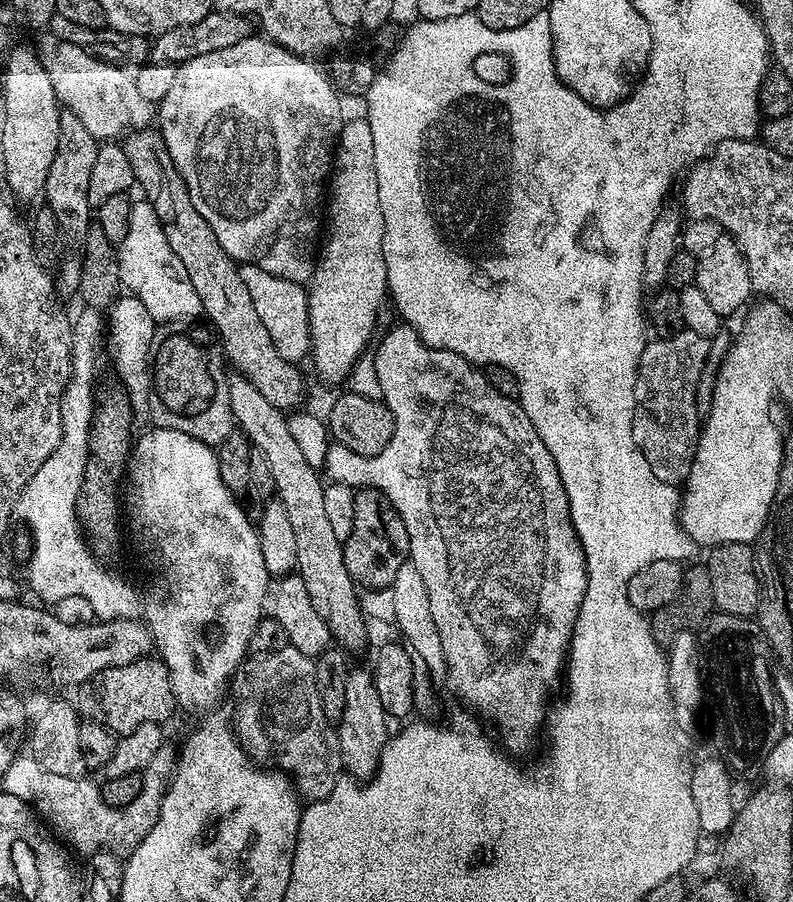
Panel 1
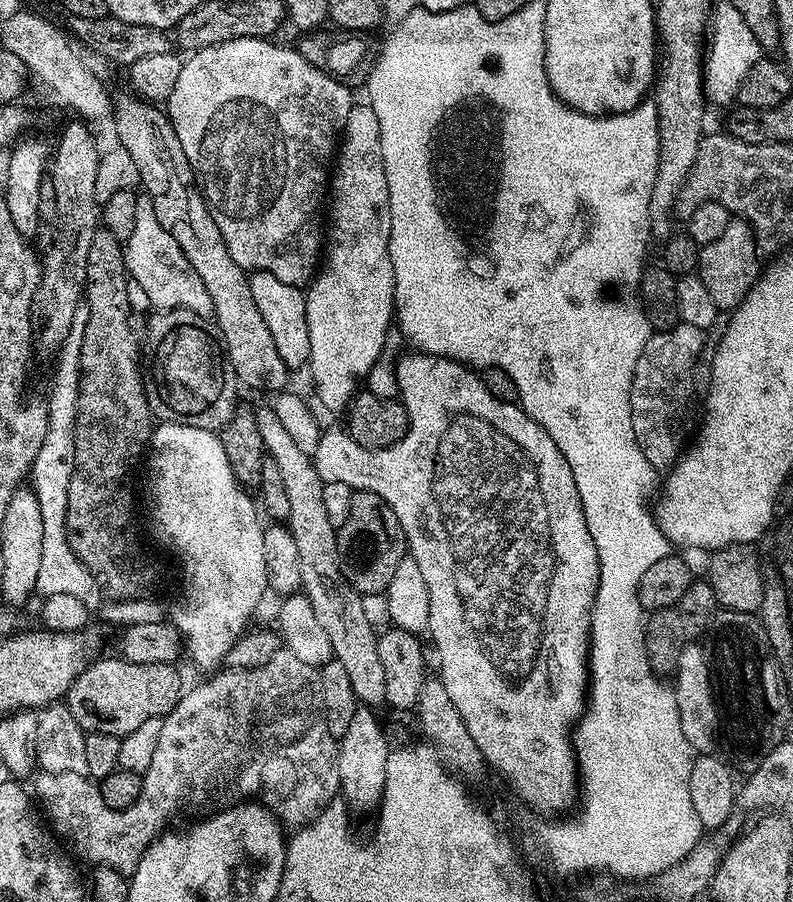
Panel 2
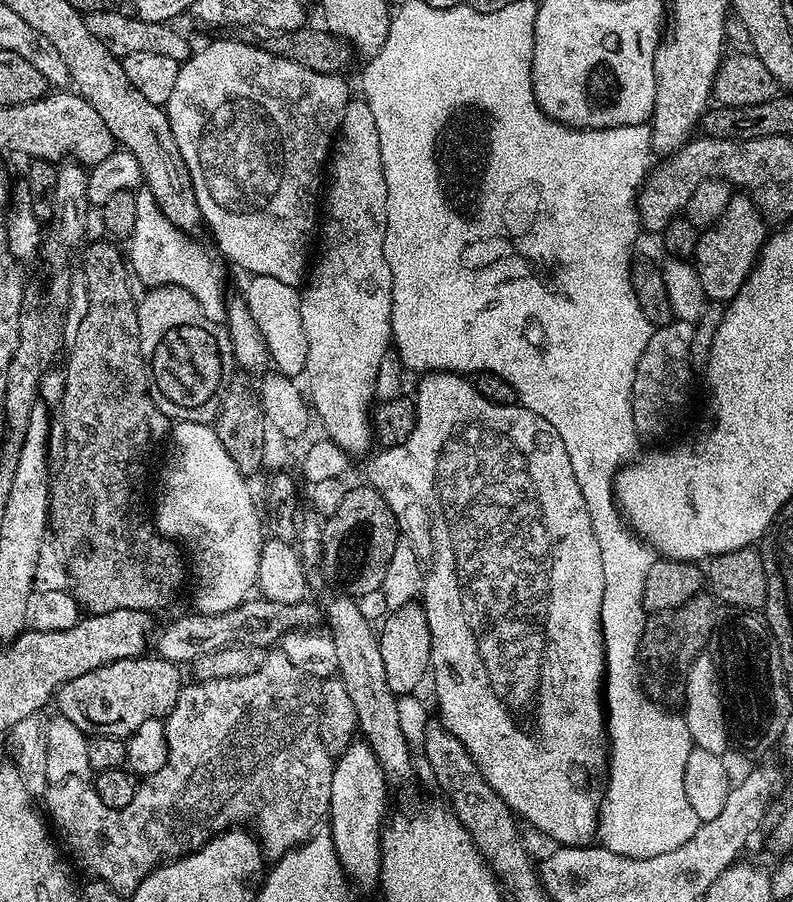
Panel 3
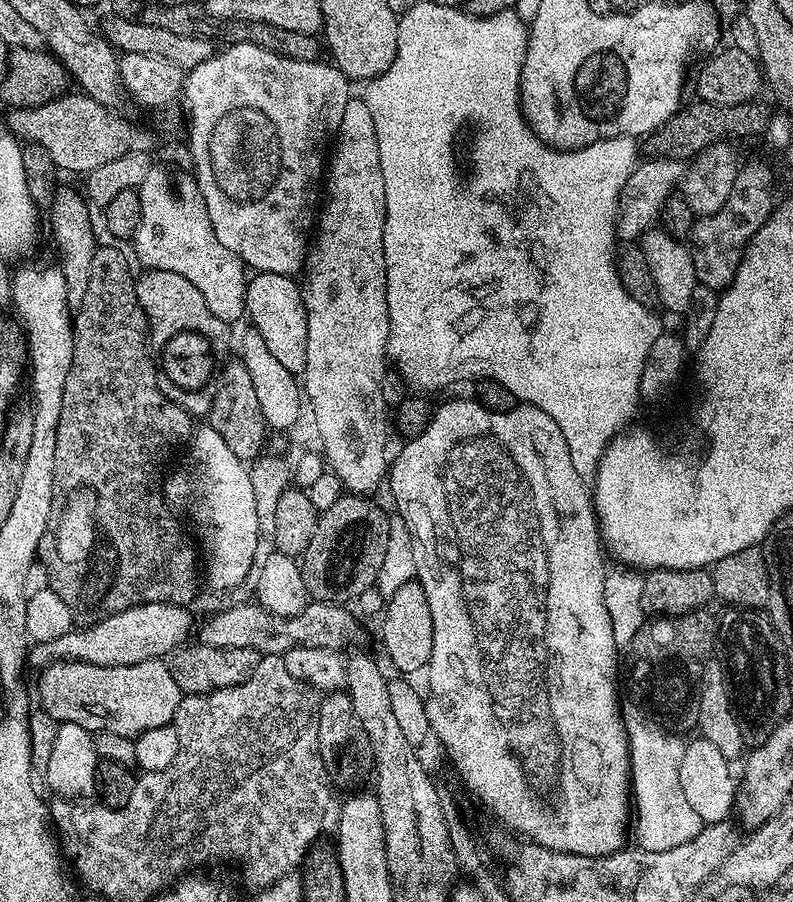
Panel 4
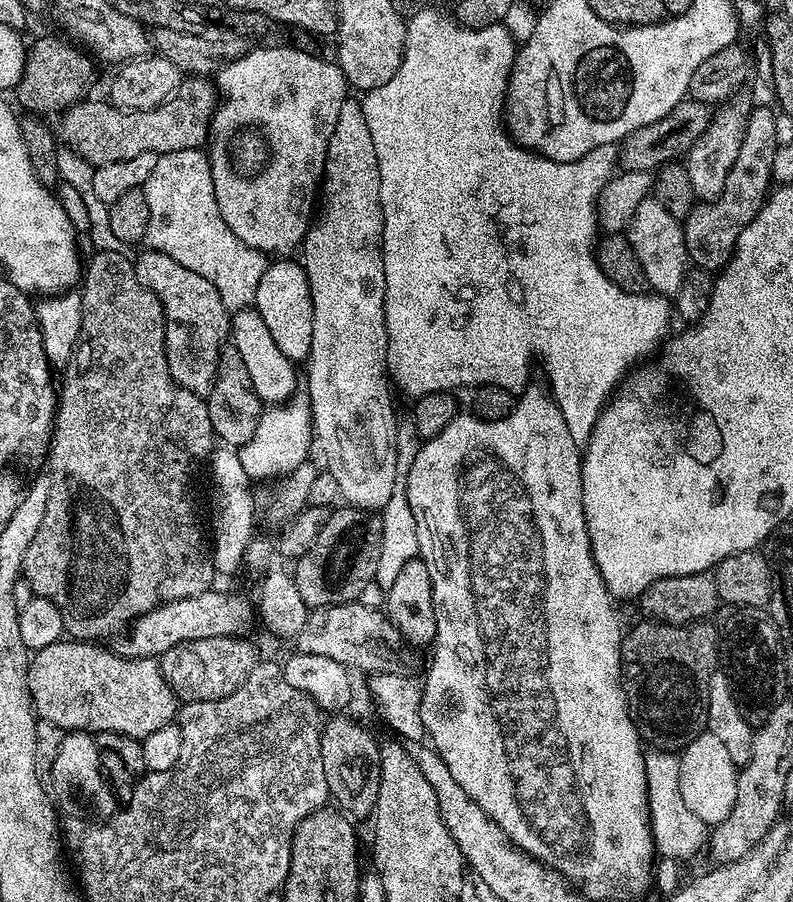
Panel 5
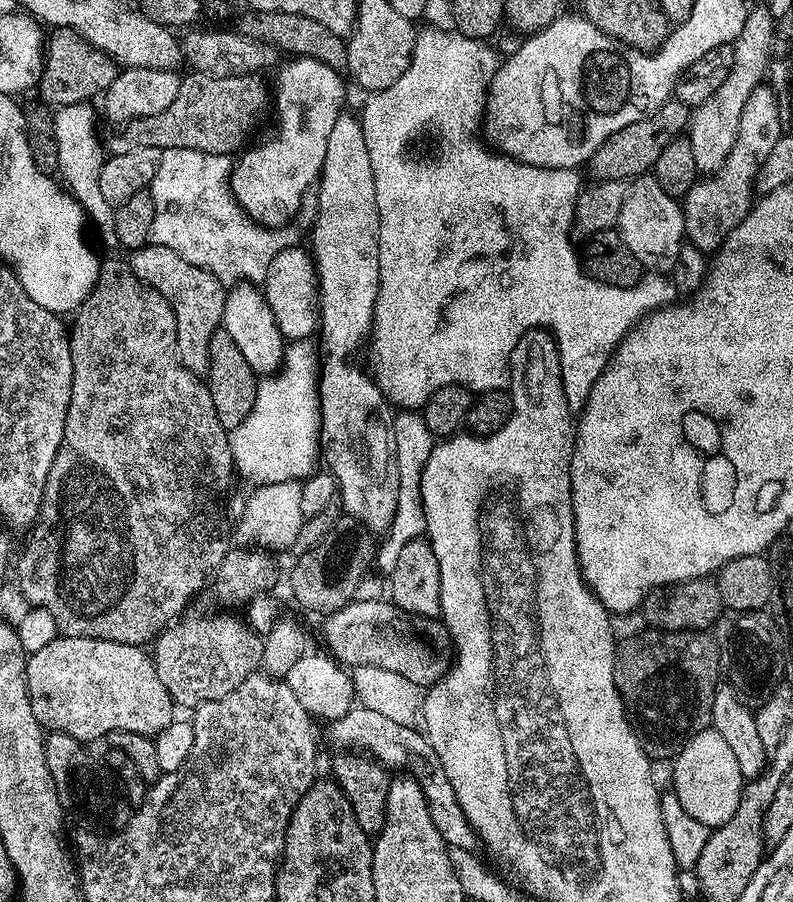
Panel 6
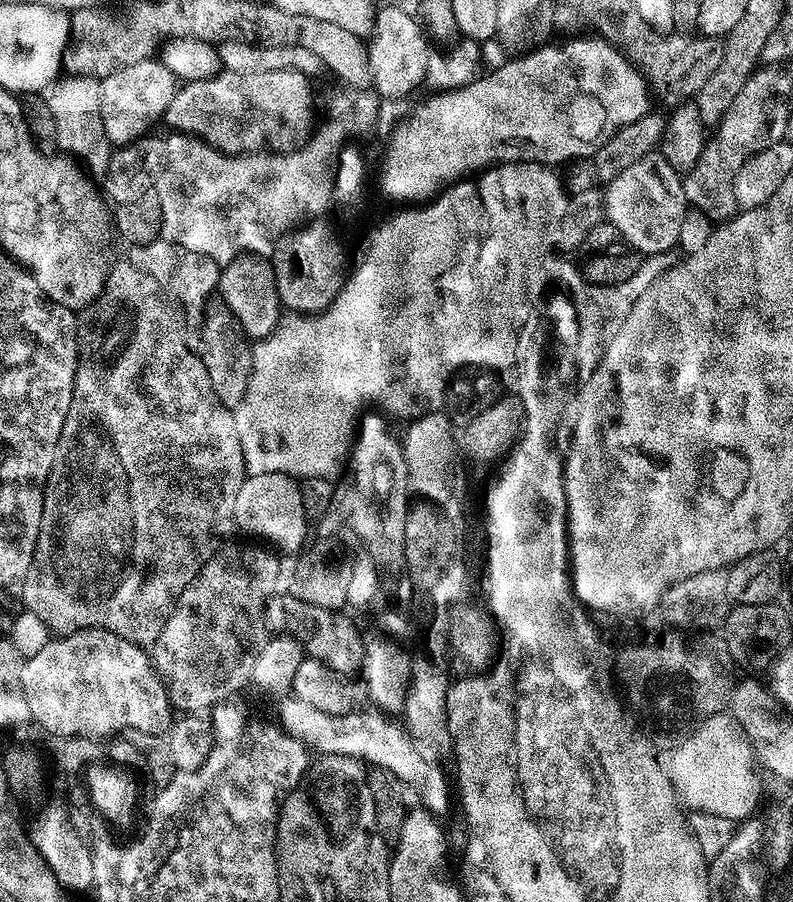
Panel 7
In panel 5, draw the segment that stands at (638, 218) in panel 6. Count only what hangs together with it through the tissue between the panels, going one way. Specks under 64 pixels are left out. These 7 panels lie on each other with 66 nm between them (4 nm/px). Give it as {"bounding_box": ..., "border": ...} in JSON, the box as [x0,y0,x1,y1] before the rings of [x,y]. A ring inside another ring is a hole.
{"bounding_box":[626,198,689,297],"border":[[[649,198],[641,202],[638,210],[634,210],[626,235],[630,246],[634,246],[634,254],[638,254],[638,262],[642,262],[642,270],[646,270],[649,289],[661,296],[675,297],[689,263],[683,223],[676,220],[674,214],[662,206],[662,202]]]}

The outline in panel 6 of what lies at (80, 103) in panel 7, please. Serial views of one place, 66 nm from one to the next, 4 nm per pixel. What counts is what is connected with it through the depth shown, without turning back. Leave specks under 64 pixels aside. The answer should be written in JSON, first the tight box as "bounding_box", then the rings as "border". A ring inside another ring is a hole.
{"bounding_box":[55,102,118,249],"border":[[[83,102],[61,104],[55,109],[58,176],[80,207],[84,209],[84,215],[90,221],[91,227],[93,224],[100,231],[101,242],[106,247],[115,249],[118,245],[118,234],[114,230],[116,217],[114,206],[106,202],[106,198],[102,198],[102,186],[98,186],[106,152],[102,147],[102,140],[96,137],[96,112],[91,108],[92,106],[91,103]]]}

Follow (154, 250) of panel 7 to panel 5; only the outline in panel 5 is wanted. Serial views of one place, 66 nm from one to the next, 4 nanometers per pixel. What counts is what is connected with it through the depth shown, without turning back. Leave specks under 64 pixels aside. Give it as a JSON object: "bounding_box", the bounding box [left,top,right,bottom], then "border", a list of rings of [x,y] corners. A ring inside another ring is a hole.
{"bounding_box":[134,250,230,392],"border":[[[144,250],[140,257],[135,257],[134,267],[138,282],[158,297],[167,323],[171,325],[166,332],[170,343],[164,349],[164,357],[168,360],[172,379],[191,392],[211,392],[220,349],[225,347],[230,336],[230,313],[218,290],[209,280],[202,278],[202,274],[194,274],[194,270],[186,270],[182,262],[174,262],[170,254]]]}

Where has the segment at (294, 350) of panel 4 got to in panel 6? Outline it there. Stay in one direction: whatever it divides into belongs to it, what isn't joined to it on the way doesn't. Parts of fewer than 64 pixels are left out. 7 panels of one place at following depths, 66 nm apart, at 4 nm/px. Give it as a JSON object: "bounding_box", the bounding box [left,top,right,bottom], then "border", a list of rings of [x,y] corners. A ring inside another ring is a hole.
{"bounding_box":[262,246,318,341],"border":[[[286,246],[270,262],[270,270],[262,281],[262,291],[270,310],[274,314],[274,322],[278,322],[278,330],[284,335],[285,341],[307,340],[318,328],[318,285],[316,283],[316,266],[307,251]]]}

